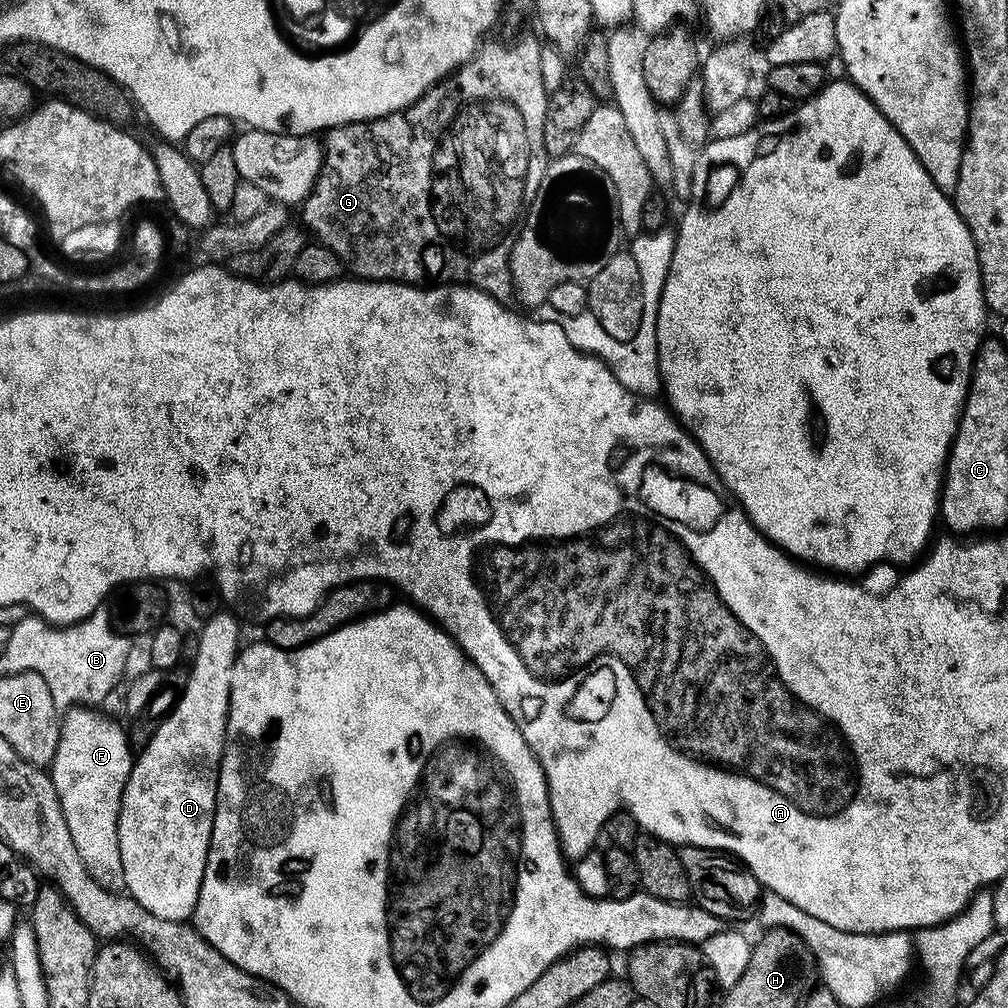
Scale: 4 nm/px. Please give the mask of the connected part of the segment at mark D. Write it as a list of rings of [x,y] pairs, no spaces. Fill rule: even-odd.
[[[221,610],[203,621],[204,629],[198,632],[198,656],[190,663],[192,673],[184,684],[184,693],[175,697],[168,715],[157,723],[150,742],[135,757],[126,790],[122,794],[118,814],[118,850],[122,854],[123,887],[127,895],[136,900],[138,906],[150,910],[154,918],[188,922],[193,919],[196,910],[216,813],[216,777],[224,753],[230,678],[242,647],[239,622],[228,610]]]

